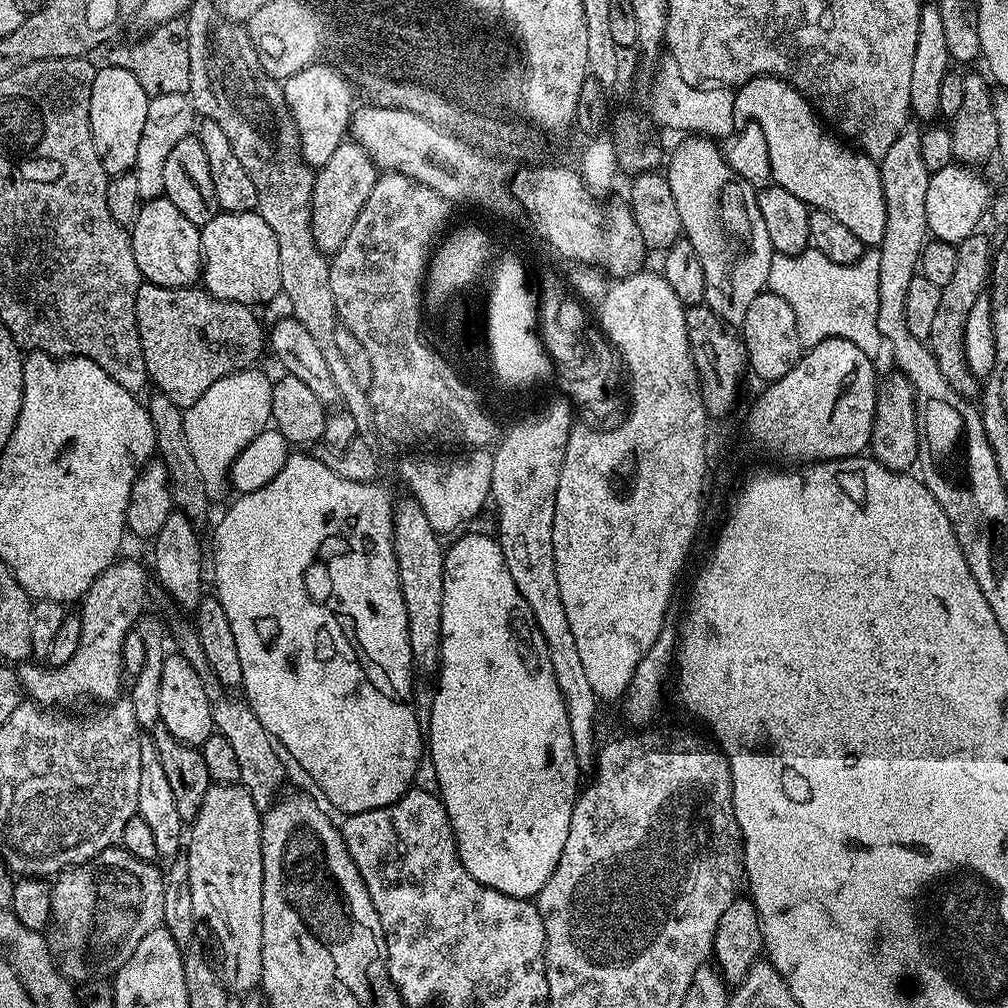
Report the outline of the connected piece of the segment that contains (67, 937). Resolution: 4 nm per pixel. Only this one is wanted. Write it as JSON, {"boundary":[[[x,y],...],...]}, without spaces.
{"boundary":[[[123,846],[102,850],[94,858],[65,868],[55,877],[50,898],[51,920],[46,935],[52,957],[60,965],[60,972],[73,982],[115,977],[117,970],[134,954],[134,946],[142,942],[150,930],[161,927],[163,918],[163,886],[165,877],[155,863],[134,858]]]}

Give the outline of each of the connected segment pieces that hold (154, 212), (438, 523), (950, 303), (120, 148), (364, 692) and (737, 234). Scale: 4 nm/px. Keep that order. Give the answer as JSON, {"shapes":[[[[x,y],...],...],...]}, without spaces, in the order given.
{"shapes":[[[[163,195],[156,200],[145,200],[138,210],[138,218],[130,226],[132,249],[134,250],[134,262],[138,262],[138,270],[141,277],[147,283],[166,286],[167,288],[191,288],[201,279],[204,255],[200,249],[200,228],[174,202],[170,202]]],[[[476,450],[471,453],[472,460],[468,456],[412,456],[400,464],[400,472],[408,483],[411,495],[414,497],[420,509],[426,514],[430,526],[438,534],[444,532],[455,533],[463,529],[467,520],[472,520],[487,505],[492,491],[492,452],[488,450]]],[[[975,234],[957,243],[956,253],[958,266],[954,266],[954,278],[950,278],[950,282],[946,282],[940,289],[938,311],[926,343],[938,362],[938,370],[942,370],[942,378],[946,378],[946,382],[959,396],[972,398],[978,392],[978,377],[970,370],[964,353],[966,318],[970,318],[971,307],[989,283],[994,248],[988,238]]],[[[103,67],[96,68],[94,86],[90,90],[90,130],[98,158],[111,178],[130,172],[138,158],[138,142],[142,139],[150,97],[135,80],[134,74],[121,68]]],[[[296,450],[289,455],[286,466],[278,470],[278,478],[270,482],[262,490],[246,492],[235,497],[236,501],[224,512],[224,517],[216,524],[216,533],[212,536],[212,552],[210,548],[210,576],[216,579],[216,589],[214,595],[217,600],[222,602],[222,610],[226,610],[226,618],[230,618],[230,630],[234,633],[234,643],[238,646],[238,659],[242,662],[242,692],[248,701],[248,705],[258,714],[258,722],[268,731],[268,735],[285,753],[296,759],[296,764],[302,771],[308,772],[308,776],[324,791],[324,796],[340,811],[340,814],[351,814],[354,812],[369,812],[382,806],[390,806],[396,800],[401,800],[405,792],[413,787],[416,779],[416,771],[420,761],[426,756],[426,736],[420,731],[416,709],[414,704],[414,665],[412,663],[412,651],[410,650],[410,634],[408,633],[408,619],[406,618],[406,602],[402,598],[402,586],[398,578],[398,562],[394,554],[392,545],[392,513],[394,511],[394,499],[386,489],[380,485],[380,482],[369,482],[366,480],[351,480],[342,478],[330,466],[326,466],[321,460],[316,459],[315,455],[308,456],[304,450]]],[[[688,134],[683,138],[685,140],[677,146],[666,170],[670,191],[678,206],[683,235],[694,246],[694,250],[698,250],[698,258],[702,258],[702,270],[706,270],[704,303],[725,324],[740,326],[746,318],[746,310],[750,310],[750,302],[754,302],[754,298],[758,298],[758,294],[768,287],[768,275],[774,255],[770,234],[762,219],[762,210],[758,210],[758,192],[736,175],[715,139],[701,134]]]]}

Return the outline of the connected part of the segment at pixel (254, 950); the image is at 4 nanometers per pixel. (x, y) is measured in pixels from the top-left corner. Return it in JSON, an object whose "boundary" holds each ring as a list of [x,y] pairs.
{"boundary":[[[213,783],[212,787],[206,790],[206,798],[202,798],[202,806],[198,814],[190,822],[192,837],[186,840],[186,857],[189,862],[190,891],[193,899],[194,916],[197,921],[202,922],[212,931],[212,940],[216,943],[216,952],[220,955],[218,959],[218,971],[224,980],[224,985],[228,987],[229,993],[248,992],[253,987],[259,985],[260,975],[262,974],[262,838],[260,837],[260,822],[262,819],[261,809],[256,807],[254,798],[244,789],[243,784],[218,784]]]}

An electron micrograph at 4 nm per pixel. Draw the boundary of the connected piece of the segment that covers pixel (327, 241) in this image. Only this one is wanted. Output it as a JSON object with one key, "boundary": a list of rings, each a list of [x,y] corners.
{"boundary":[[[345,142],[325,164],[319,165],[317,172],[312,182],[312,237],[320,252],[331,254],[346,242],[354,222],[358,222],[358,214],[362,214],[362,206],[366,206],[366,198],[370,198],[370,190],[376,185],[378,169],[359,144]]]}

